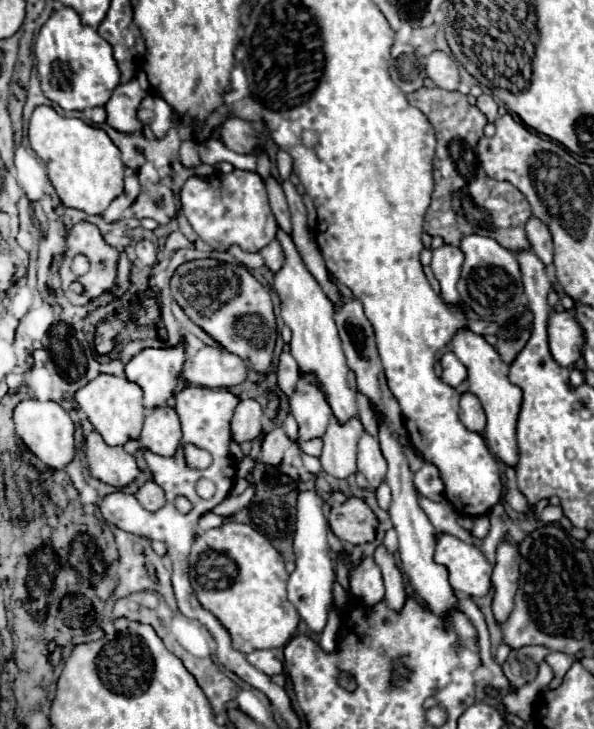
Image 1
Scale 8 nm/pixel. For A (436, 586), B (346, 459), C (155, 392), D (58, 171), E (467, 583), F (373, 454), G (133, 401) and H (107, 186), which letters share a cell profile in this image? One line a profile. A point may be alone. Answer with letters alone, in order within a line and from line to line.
A
B
C
D H
E
F
G

